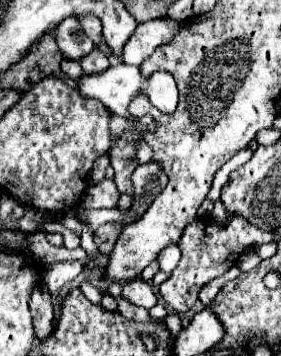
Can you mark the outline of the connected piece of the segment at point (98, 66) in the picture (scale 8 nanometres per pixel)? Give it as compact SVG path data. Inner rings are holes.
M91 50L85 58L79 60L81 62L81 68L85 74L97 74L97 72L103 72L109 68L109 58L101 52L101 50Z

